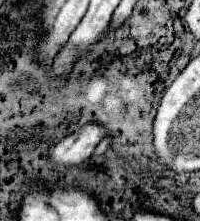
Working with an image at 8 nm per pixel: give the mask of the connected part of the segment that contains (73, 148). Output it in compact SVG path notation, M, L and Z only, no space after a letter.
M89 122L85 126L81 126L81 130L75 130L73 134L65 136L55 148L53 148L53 154L51 154L51 160L53 162L59 162L59 164L65 164L65 166L73 166L73 164L79 164L83 160L87 160L95 146L107 136L107 130L97 124L97 122Z

